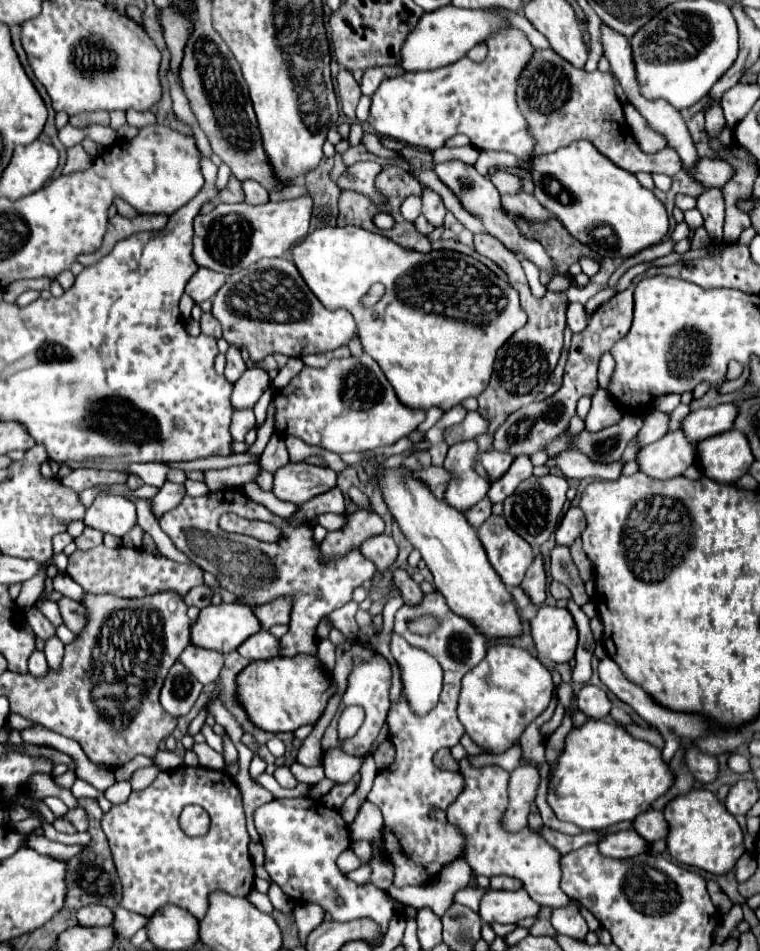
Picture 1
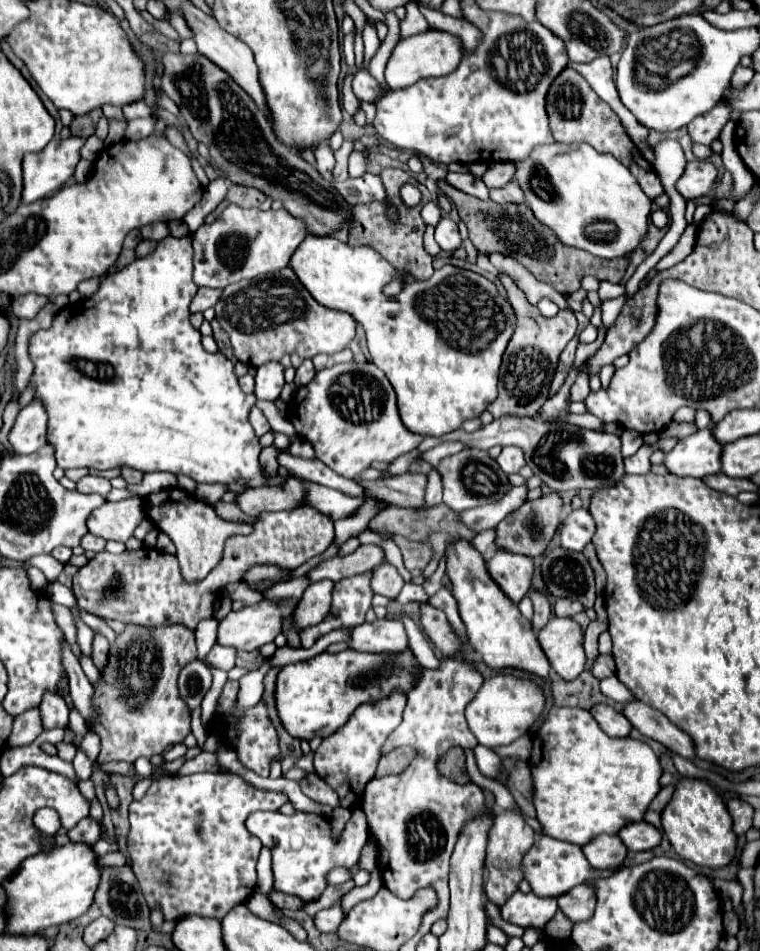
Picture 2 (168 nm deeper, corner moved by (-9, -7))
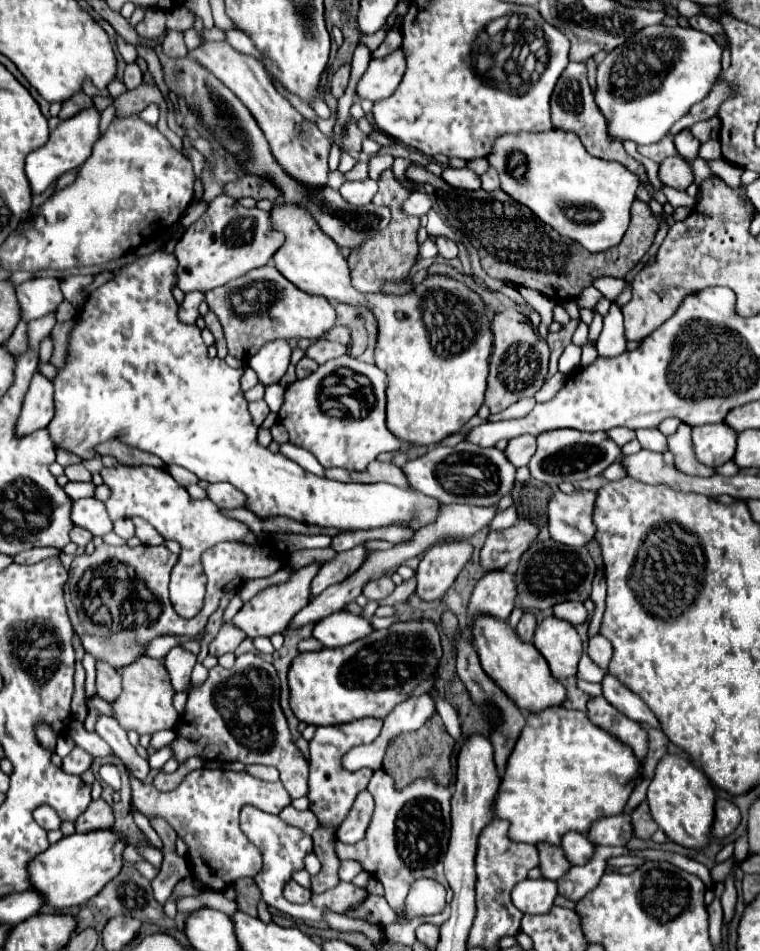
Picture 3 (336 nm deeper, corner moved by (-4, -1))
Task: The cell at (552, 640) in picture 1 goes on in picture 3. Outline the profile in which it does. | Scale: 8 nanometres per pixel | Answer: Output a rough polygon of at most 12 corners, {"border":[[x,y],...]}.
{"border":[[545,617],[533,645],[555,679],[577,673],[583,641],[573,625]]}

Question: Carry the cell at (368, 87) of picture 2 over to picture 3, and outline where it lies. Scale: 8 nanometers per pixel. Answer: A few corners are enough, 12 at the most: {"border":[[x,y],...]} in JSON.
{"border":[[349,65],[339,67],[331,79],[331,95],[339,99],[349,81]]}

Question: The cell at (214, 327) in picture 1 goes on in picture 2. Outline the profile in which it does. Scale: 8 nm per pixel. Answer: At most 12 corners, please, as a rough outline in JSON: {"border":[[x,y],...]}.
{"border":[[214,319],[212,335],[218,343],[218,349],[232,357],[232,347],[226,331]]}

